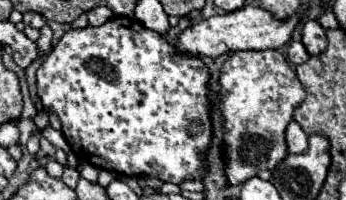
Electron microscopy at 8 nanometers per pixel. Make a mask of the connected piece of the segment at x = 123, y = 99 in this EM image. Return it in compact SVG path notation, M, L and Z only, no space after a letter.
M110 18L102 26L86 26L80 30L66 32L60 38L60 42L52 48L48 58L42 62L42 66L38 68L38 96L44 104L44 108L50 106L58 114L58 118L64 126L62 128L64 138L68 140L72 152L80 158L80 162L88 162L92 166L98 166L98 168L104 168L104 170L110 170L116 174L132 176L132 178L152 176L152 178L160 178L164 182L172 182L172 184L182 184L186 180L202 180L208 172L206 152L212 144L212 102L208 96L208 82L210 82L210 70L200 58L176 54L174 48L168 42L164 42L160 34L148 30L134 18Z

